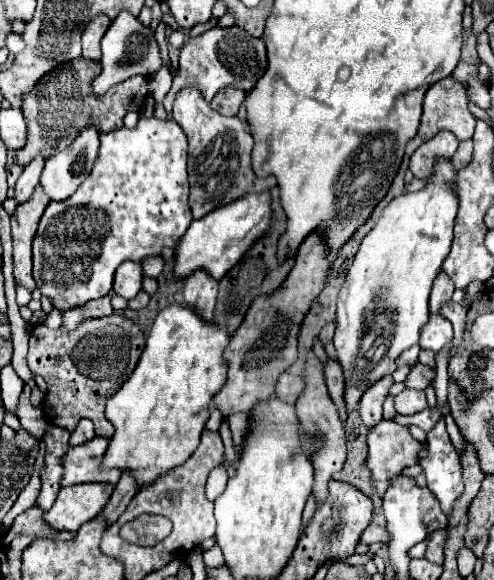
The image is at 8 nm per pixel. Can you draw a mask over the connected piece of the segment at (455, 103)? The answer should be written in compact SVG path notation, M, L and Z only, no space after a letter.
M452 76L436 82L424 96L424 112L422 112L422 122L420 122L420 128L418 128L418 134L408 142L406 146L406 156L410 156L422 142L430 140L434 134L438 134L440 130L448 128L460 142L462 140L470 140L472 134L474 134L474 126L476 126L476 118L468 112L466 108L468 104L468 96L466 96L466 90L462 88L462 84L458 80L454 80Z

